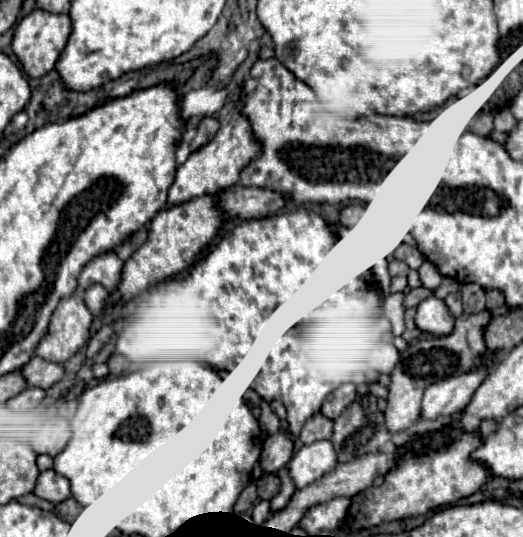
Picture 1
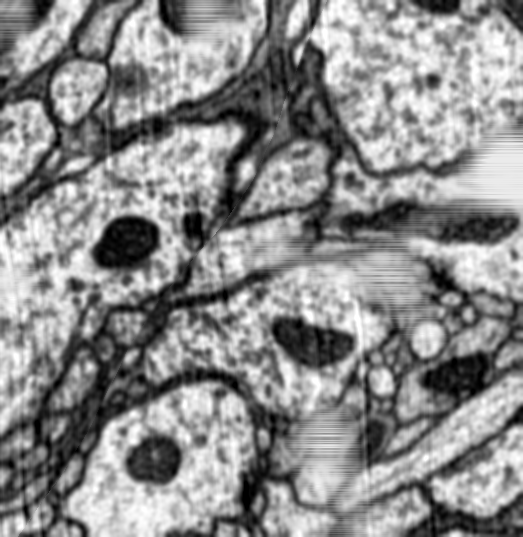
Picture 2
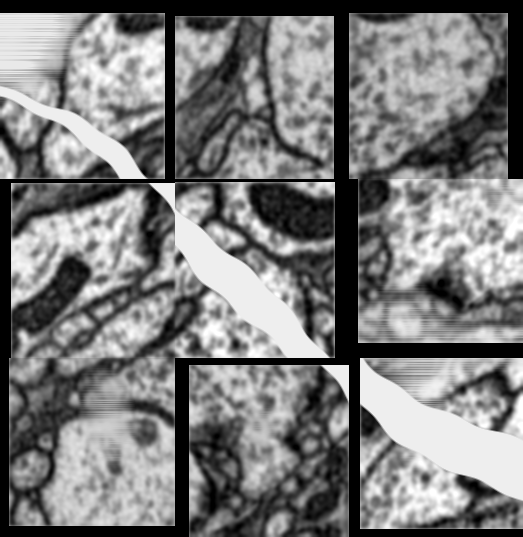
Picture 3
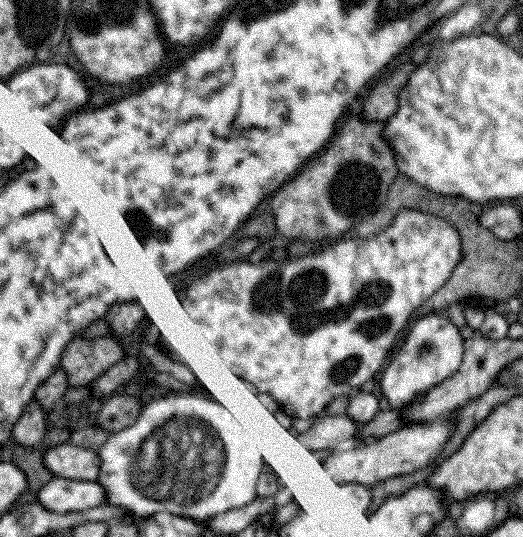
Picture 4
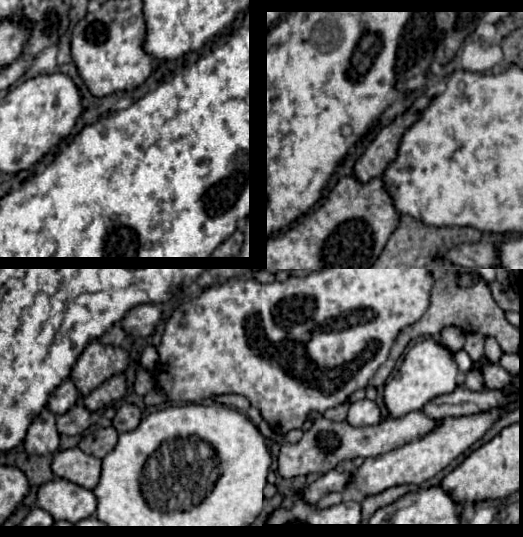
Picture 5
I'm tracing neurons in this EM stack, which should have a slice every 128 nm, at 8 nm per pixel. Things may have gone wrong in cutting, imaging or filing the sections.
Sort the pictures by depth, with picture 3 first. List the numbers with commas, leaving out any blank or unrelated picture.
3, 1, 2, 5, 4

